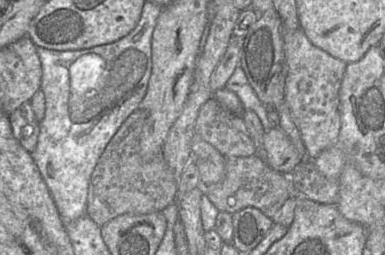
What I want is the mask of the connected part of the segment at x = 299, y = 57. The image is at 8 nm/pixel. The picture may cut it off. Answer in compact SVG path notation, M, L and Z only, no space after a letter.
M283 26L283 47L287 64L284 99L300 131L308 157L315 159L323 150L338 141L341 129L340 88L348 64L313 45L301 28L291 30Z

